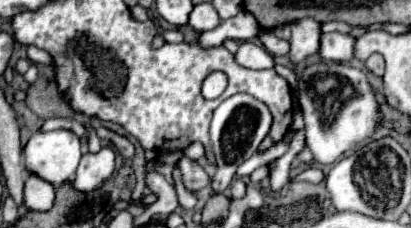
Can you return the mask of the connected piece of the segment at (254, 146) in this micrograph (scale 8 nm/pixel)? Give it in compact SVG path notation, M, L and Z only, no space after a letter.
M234 95L220 103L220 107L214 111L212 125L210 125L212 151L214 151L216 167L218 167L210 185L216 193L222 193L230 185L232 177L236 175L238 165L250 159L258 151L262 139L270 131L270 125L272 125L270 109L262 101L254 99L252 95Z

